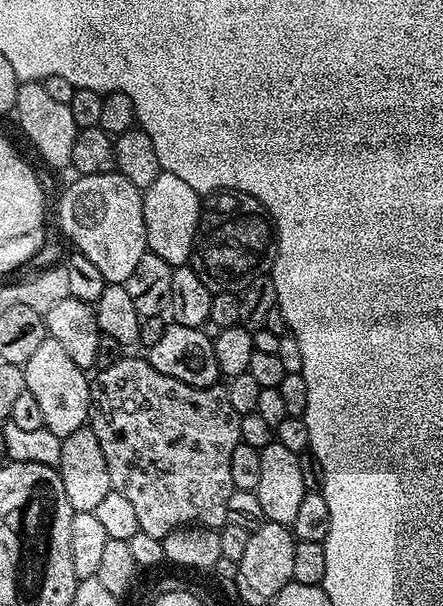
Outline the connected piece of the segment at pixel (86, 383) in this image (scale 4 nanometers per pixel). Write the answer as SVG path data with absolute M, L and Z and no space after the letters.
M45 338L42 346L30 354L30 358L22 365L26 374L27 392L34 394L42 413L43 428L58 437L74 434L74 430L85 427L88 423L88 403L90 402L90 376L85 369L80 368L71 360L70 353L58 342Z

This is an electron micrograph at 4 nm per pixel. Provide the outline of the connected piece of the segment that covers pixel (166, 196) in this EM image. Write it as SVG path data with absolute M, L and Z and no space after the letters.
M161 170L158 178L143 189L144 221L146 222L146 242L148 251L158 254L162 262L173 266L184 266L191 261L194 238L200 221L202 207L201 193L190 190L182 178Z

